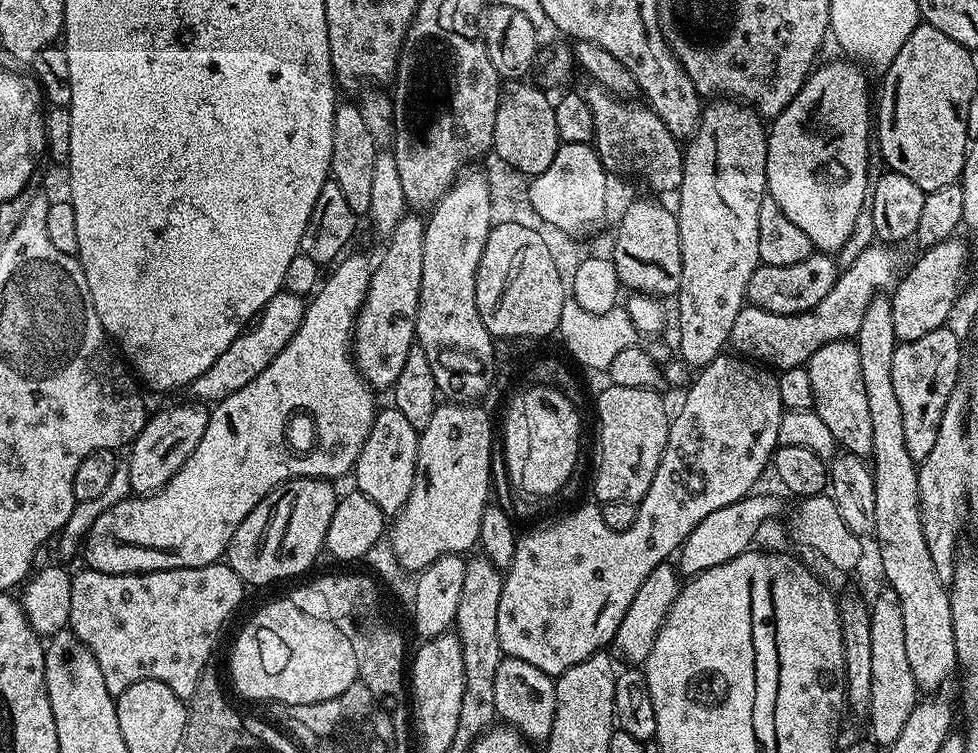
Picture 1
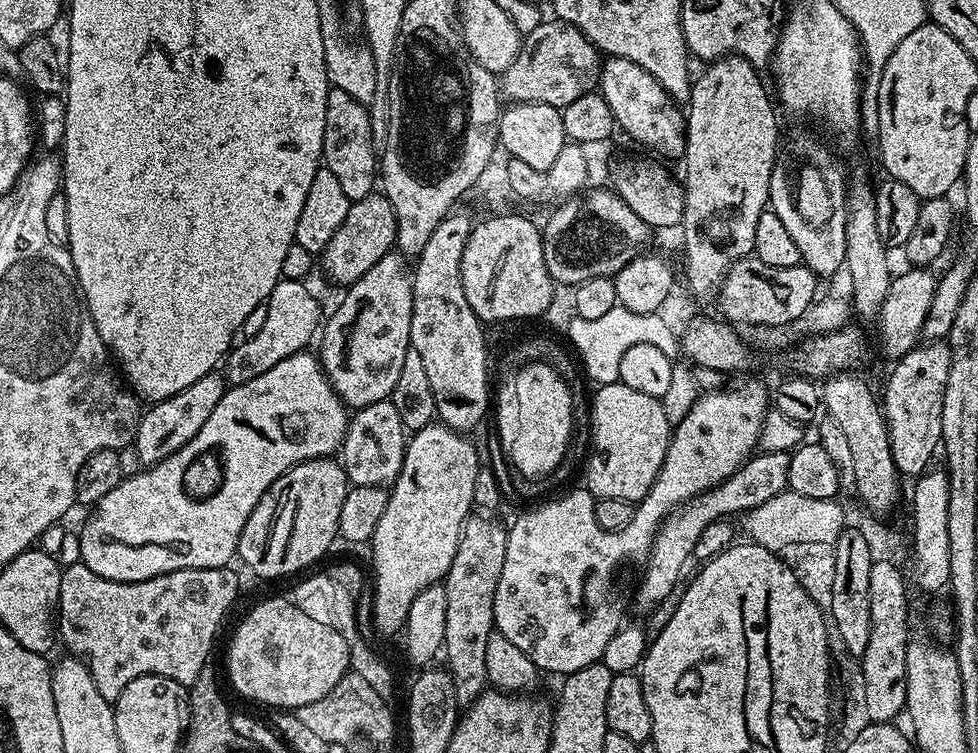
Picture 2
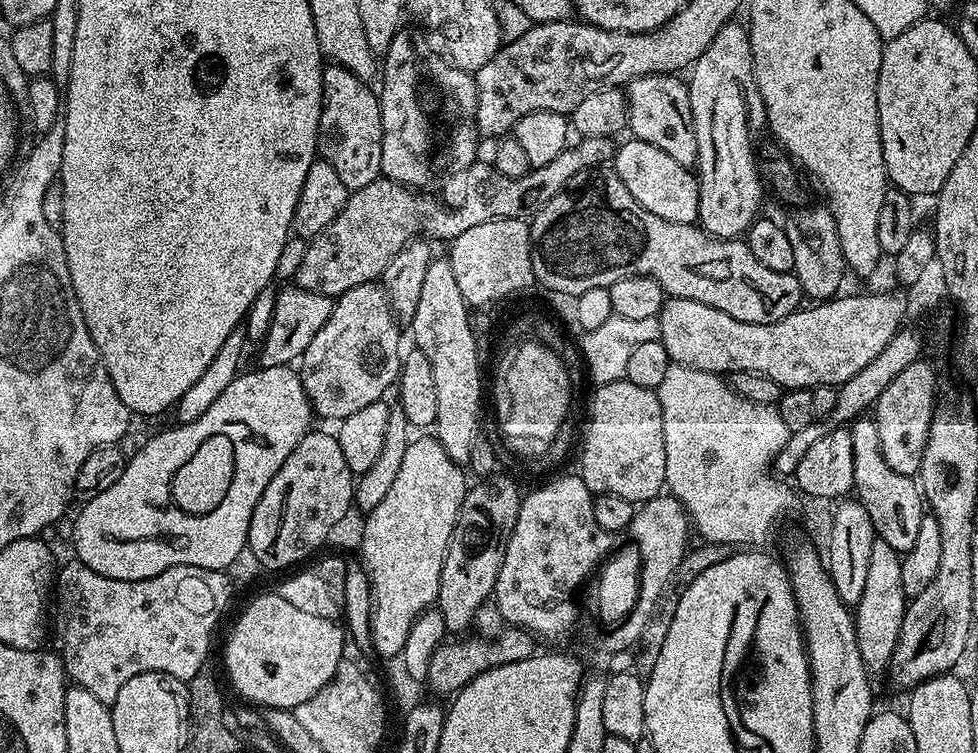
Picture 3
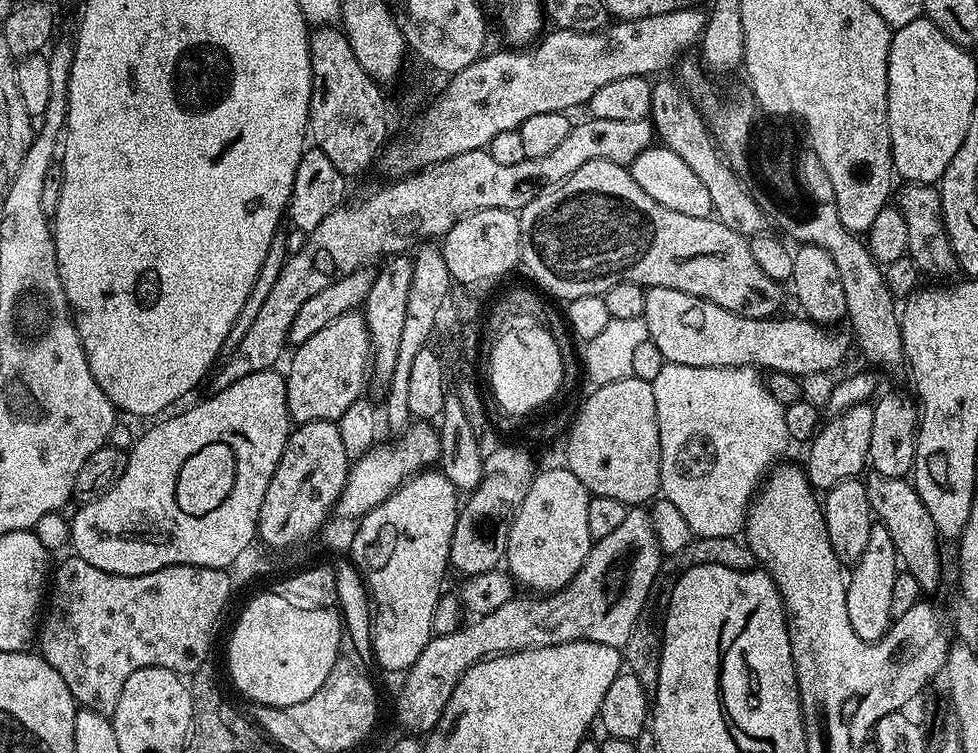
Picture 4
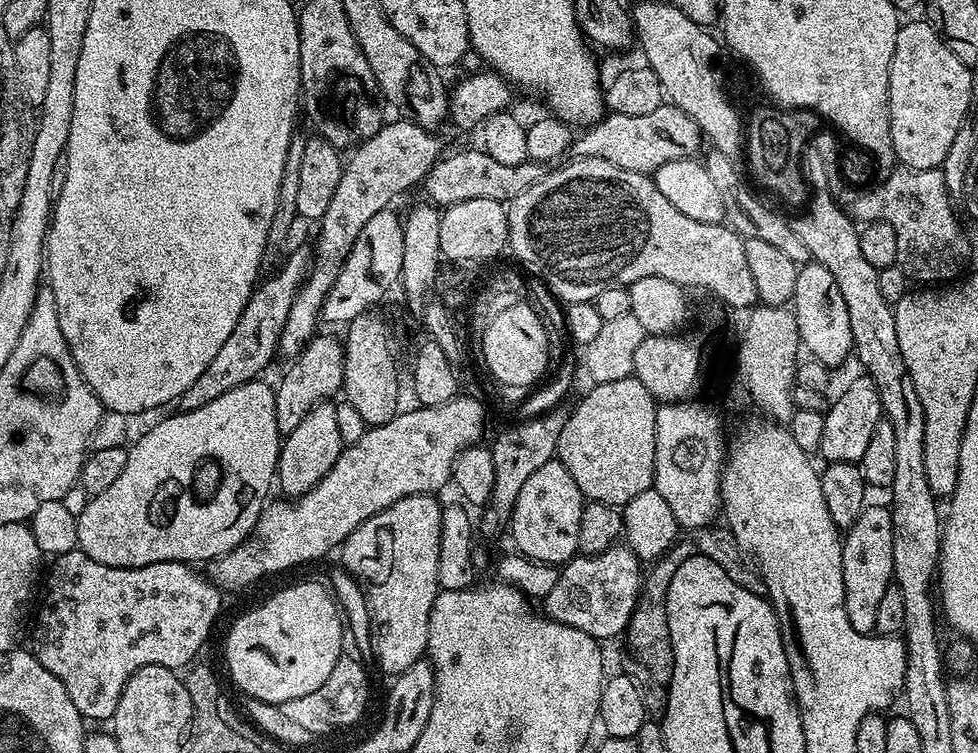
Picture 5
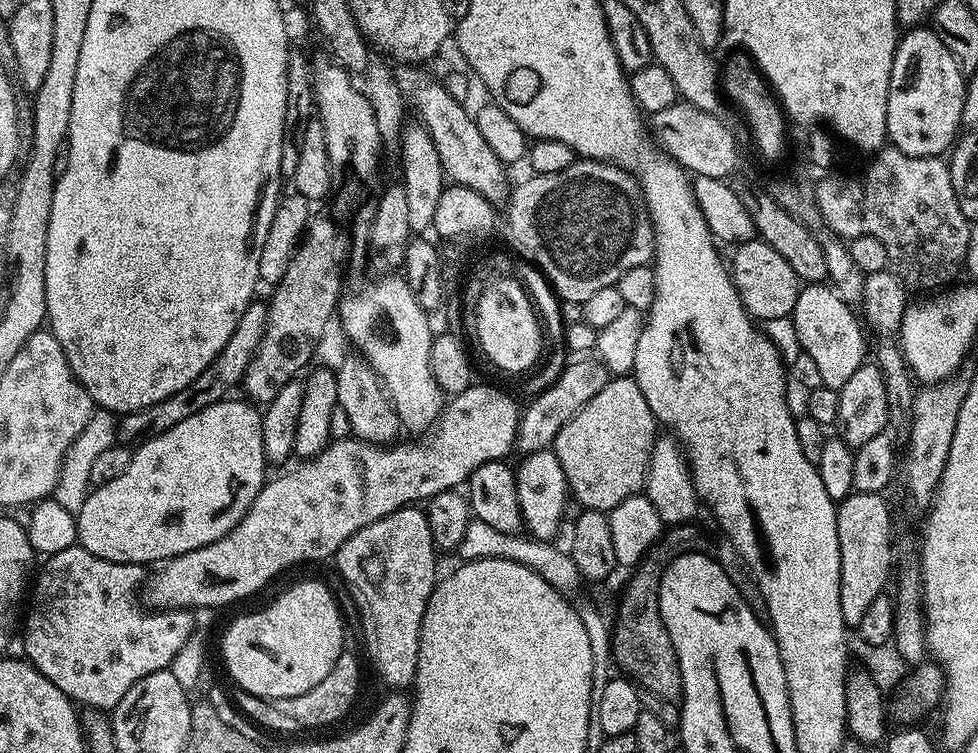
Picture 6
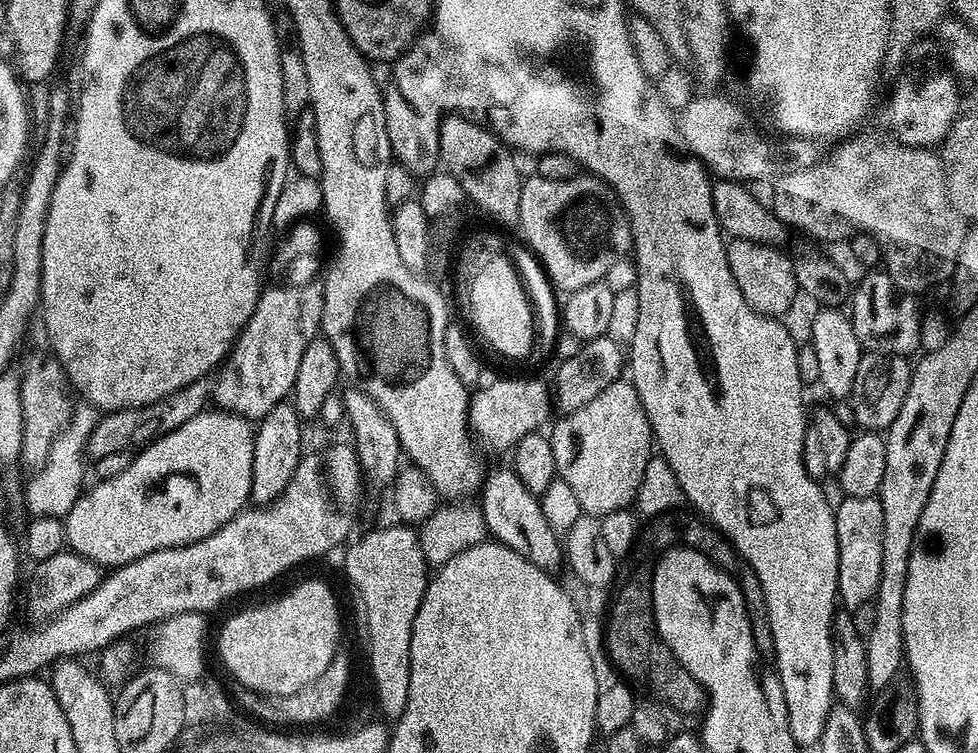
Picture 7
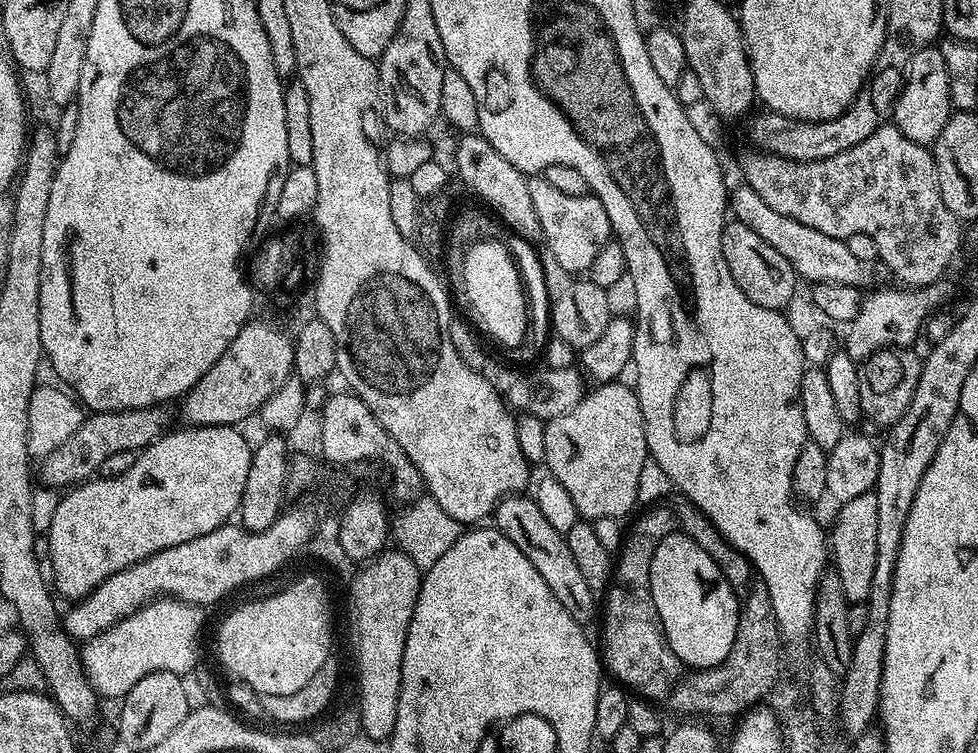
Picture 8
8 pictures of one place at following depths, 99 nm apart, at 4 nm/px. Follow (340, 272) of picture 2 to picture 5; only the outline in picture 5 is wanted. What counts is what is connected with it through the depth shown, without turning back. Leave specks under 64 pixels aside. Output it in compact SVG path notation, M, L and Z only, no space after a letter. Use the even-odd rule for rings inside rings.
M671 102L658 106L658 110L650 114L608 112L581 132L584 133L581 136L579 133L572 142L570 152L573 157L597 156L602 162L622 166L622 170L645 174L655 174L658 166L664 166L666 162L695 157L702 145L700 127ZM483 150L476 152L452 152L437 160L422 181L422 189L429 201L436 206L447 206L466 202L470 198L494 198L501 202L510 202L522 190L530 190L534 182L538 182L546 174L543 164L534 164L531 160L523 160L518 166L505 166L490 158ZM302 247L287 253L288 261L269 280L261 279L253 287L252 297L242 310L242 318L238 318L238 326L234 326L230 338L226 338L226 346L218 350L217 356L212 359L210 366L206 366L206 370L202 370L194 386L180 395L178 404L183 411L198 410L198 406L206 406L206 402L222 398L226 390L234 390L234 386L242 386L265 375L263 372L267 370L268 363L278 356L280 335L290 315L290 306L294 306L296 293L304 287L313 267L314 260L310 252L308 257L308 252L307 247Z

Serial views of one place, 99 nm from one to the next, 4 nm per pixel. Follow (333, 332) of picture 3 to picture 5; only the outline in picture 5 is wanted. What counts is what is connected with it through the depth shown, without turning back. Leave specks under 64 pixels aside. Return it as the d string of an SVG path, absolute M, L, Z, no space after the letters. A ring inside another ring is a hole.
M316 334L301 350L299 356L288 364L280 385L275 385L276 401L274 402L274 418L278 418L278 430L287 434L310 414L310 410L321 400L332 400L344 386L344 345L332 336Z

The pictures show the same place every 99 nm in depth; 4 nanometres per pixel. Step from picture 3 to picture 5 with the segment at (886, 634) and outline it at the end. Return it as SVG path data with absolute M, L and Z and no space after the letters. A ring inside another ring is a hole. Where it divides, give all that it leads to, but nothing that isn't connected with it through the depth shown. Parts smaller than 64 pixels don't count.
M869 503L858 514L858 522L842 536L842 578L844 579L844 605L846 618L857 634L875 633L874 621L882 594L894 583L892 578L892 514L887 507Z

